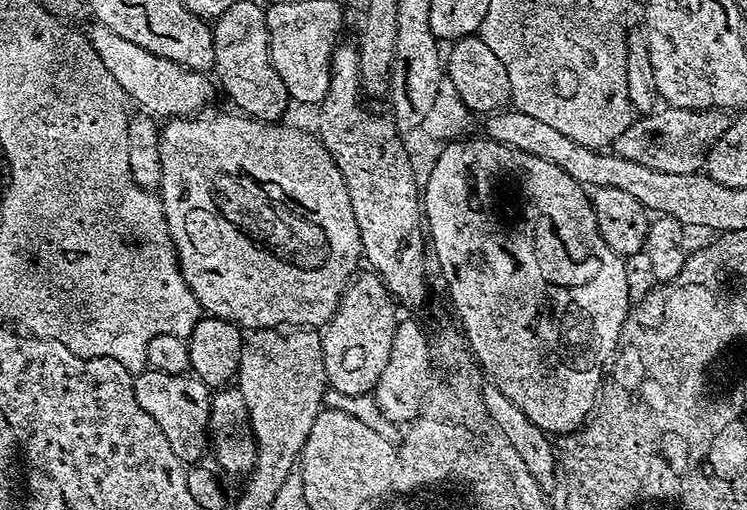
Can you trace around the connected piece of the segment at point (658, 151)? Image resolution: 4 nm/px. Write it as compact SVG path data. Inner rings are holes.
M664 106L633 119L632 125L622 130L622 134L618 134L610 148L622 158L664 174L699 173L705 167L708 152L714 142L728 129L730 120L724 116L727 115L720 110L694 112L685 108Z

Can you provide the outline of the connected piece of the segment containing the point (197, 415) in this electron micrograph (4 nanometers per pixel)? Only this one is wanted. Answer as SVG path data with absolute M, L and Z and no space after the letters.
M145 370L135 377L138 406L158 422L158 430L166 434L170 450L185 462L203 461L204 451L210 448L212 402L210 389L193 374L171 376Z

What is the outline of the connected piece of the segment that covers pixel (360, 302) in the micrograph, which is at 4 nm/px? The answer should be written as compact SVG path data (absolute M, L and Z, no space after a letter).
M357 275L345 289L339 307L320 337L328 388L343 396L367 396L375 389L382 370L386 370L396 337L398 305L379 276L367 275Z

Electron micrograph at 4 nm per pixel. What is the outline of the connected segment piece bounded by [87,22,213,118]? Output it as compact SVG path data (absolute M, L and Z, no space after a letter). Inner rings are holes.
M89 23L87 43L102 58L102 66L110 70L110 75L122 86L125 97L137 104L155 118L192 118L204 108L204 103L212 96L213 81L203 72L193 72L178 62L170 62L168 58L158 58L142 50L142 46L134 46L134 42L126 42L119 34L114 34L110 26ZM212 83L212 84L211 84Z

